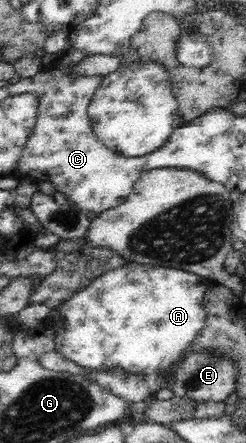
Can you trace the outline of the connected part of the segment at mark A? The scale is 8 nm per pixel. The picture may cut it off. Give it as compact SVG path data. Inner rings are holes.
M135 262L107 271L61 305L63 325L55 326L55 351L86 369L121 367L130 372L163 377L171 364L183 359L185 351L203 329L206 322L203 299L205 291L213 285L214 280L188 271L147 267Z

